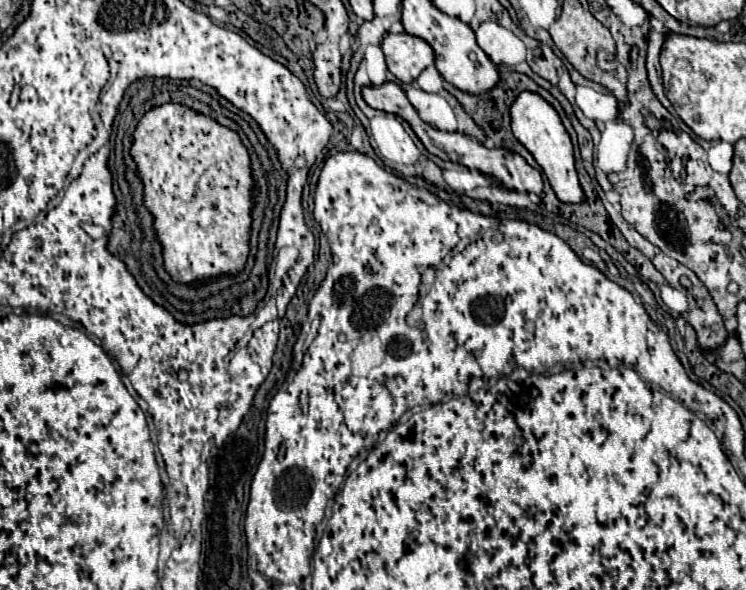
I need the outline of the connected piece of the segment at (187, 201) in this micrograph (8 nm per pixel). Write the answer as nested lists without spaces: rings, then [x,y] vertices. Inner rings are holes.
[[[164,104],[152,108],[140,120],[134,132],[132,156],[138,162],[138,172],[144,182],[146,206],[154,214],[158,240],[164,246],[164,266],[176,282],[194,282],[220,274],[236,274],[248,258],[250,210],[254,180],[250,156],[240,138],[218,122],[180,104]]]

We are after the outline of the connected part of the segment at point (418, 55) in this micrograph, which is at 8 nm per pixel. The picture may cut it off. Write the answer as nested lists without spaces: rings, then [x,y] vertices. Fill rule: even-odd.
[[[388,34],[382,40],[388,70],[400,82],[414,82],[424,68],[434,64],[434,50],[422,38],[412,34]]]

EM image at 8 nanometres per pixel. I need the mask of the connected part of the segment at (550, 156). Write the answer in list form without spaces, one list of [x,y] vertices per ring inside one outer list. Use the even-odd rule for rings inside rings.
[[[524,92],[520,98],[512,104],[512,132],[520,140],[520,144],[534,156],[542,172],[546,174],[552,190],[556,192],[558,200],[564,204],[580,204],[586,200],[584,190],[578,182],[578,174],[574,168],[574,154],[572,154],[572,142],[566,132],[566,128],[560,122],[558,112],[538,94]]]

